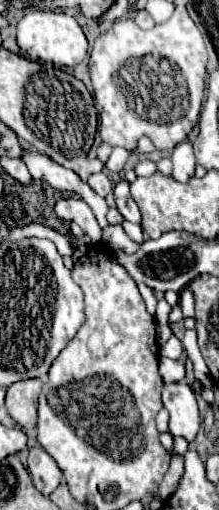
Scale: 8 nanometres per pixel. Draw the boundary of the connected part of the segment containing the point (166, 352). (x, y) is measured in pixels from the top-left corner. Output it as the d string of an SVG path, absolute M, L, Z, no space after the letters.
M170 336L170 340L160 348L160 356L166 356L166 358L180 358L182 354L182 344L176 336Z

